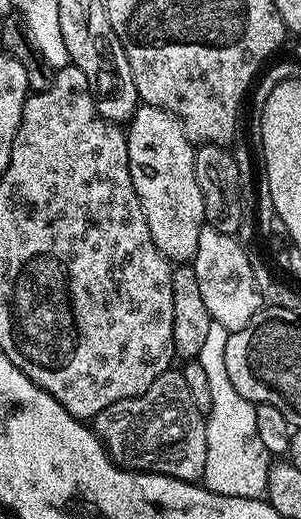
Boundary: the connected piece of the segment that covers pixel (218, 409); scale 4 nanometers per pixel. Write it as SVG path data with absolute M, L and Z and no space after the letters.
M212 324L198 358L206 373L212 397L212 405L206 412L206 467L202 484L205 489L218 495L260 499L268 492L268 472L273 458L266 447L262 447L262 439L258 435L254 420L256 405L238 395L234 383L230 383L230 375L226 375L224 352L228 335L226 327Z

